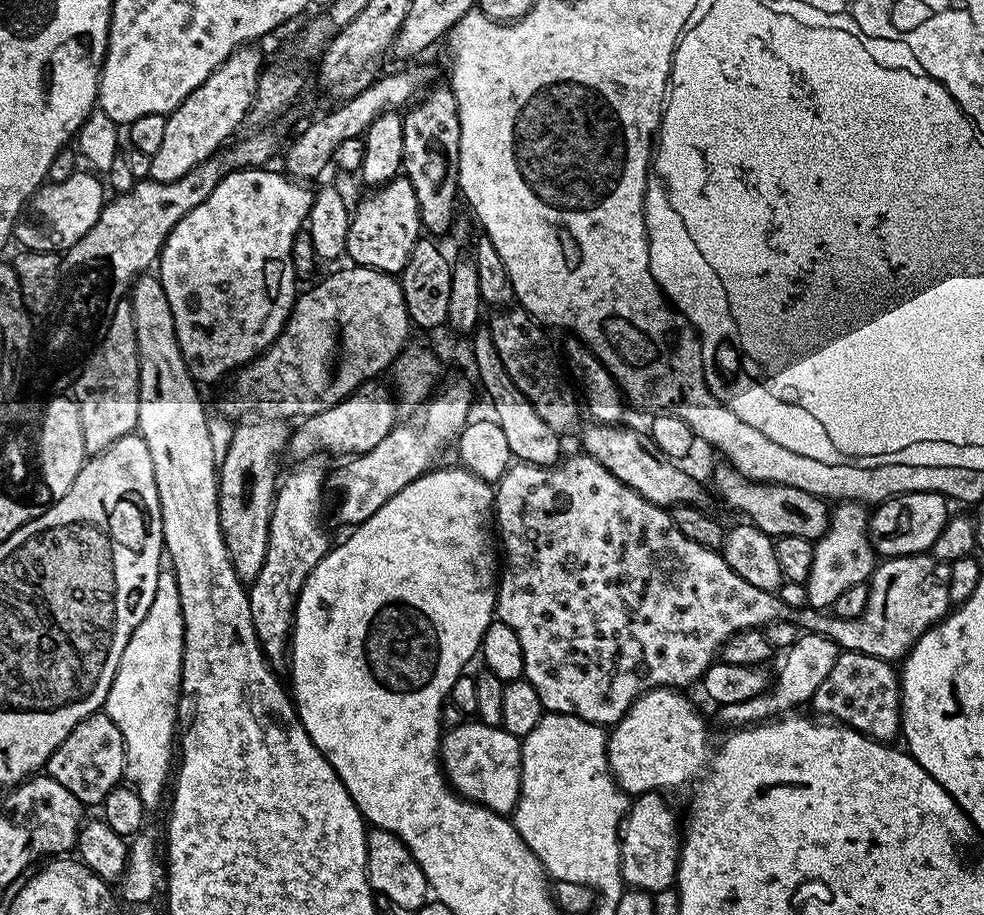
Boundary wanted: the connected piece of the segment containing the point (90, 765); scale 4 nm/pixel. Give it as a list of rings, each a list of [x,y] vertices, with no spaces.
[[[103,710],[82,718],[82,722],[78,722],[78,726],[74,726],[74,730],[70,730],[70,734],[66,734],[66,738],[54,750],[54,754],[50,754],[46,772],[53,780],[57,780],[62,786],[66,786],[66,790],[70,790],[70,794],[74,794],[74,798],[78,798],[81,804],[85,806],[103,805],[106,794],[110,794],[110,790],[124,780],[122,730],[118,730],[118,726],[114,726],[114,722],[108,713]]]

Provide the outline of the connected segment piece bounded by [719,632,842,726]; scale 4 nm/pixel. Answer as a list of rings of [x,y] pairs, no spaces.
[[[813,632],[801,634],[798,642],[790,646],[783,653],[784,661],[780,664],[780,673],[775,673],[770,687],[762,694],[750,698],[750,702],[725,704],[719,709],[720,720],[728,726],[751,726],[763,724],[766,720],[775,720],[785,714],[791,713],[799,704],[807,705],[812,695],[826,682],[826,674],[834,670],[834,662],[838,662],[842,649],[830,638],[819,636]]]

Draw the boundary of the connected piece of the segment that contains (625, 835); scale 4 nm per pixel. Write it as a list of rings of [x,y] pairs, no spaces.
[[[641,792],[629,803],[628,814],[624,818],[620,833],[620,873],[628,888],[640,888],[644,892],[665,892],[673,887],[680,869],[680,846],[682,824],[676,821],[676,812],[664,801],[665,793]]]

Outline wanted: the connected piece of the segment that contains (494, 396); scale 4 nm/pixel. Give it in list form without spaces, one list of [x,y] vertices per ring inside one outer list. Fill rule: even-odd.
[[[480,330],[471,337],[474,359],[477,363],[478,384],[484,387],[483,395],[494,404],[499,415],[498,426],[506,434],[507,445],[510,446],[513,457],[526,464],[555,464],[561,459],[561,437],[538,414],[534,406],[514,386],[514,378],[506,374],[506,366],[502,366],[502,358],[498,358],[498,346],[494,346],[492,333]]]

